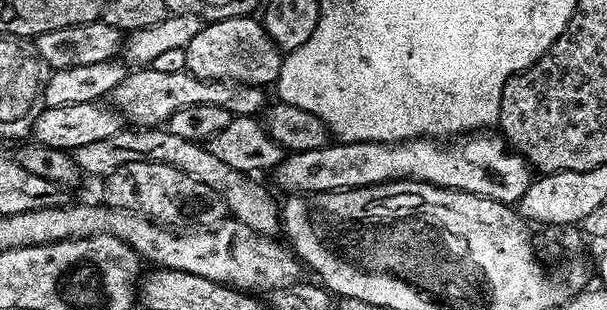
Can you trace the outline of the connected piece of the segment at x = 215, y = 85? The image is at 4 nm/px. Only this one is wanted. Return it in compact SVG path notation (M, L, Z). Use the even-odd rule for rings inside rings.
M140 66L129 71L122 82L118 82L110 95L110 104L129 125L154 128L167 125L170 114L174 114L174 110L182 110L182 106L222 106L233 116L256 116L265 111L264 92L265 89L258 84L203 80L187 70L171 73L157 71L150 66Z

